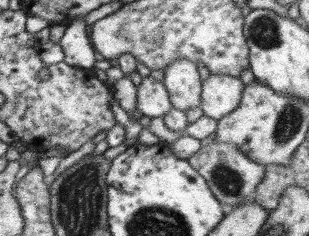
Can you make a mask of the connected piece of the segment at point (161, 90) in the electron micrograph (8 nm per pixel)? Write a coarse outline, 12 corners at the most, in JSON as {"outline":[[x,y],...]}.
{"outline":[[150,75],[136,86],[137,110],[161,117],[171,109],[163,83]]}

